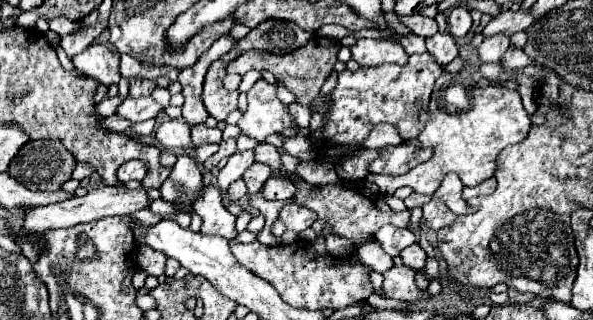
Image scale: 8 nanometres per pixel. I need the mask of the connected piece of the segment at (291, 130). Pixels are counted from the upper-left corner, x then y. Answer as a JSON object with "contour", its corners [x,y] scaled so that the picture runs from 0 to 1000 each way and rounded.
{"contour":[[[435,250],[418,281],[418,344],[405,369],[401,394],[415,425],[435,444],[445,444],[465,413],[476,413],[479,425],[499,419],[499,388],[492,381],[482,325],[469,313],[462,263],[449,250]]]}

